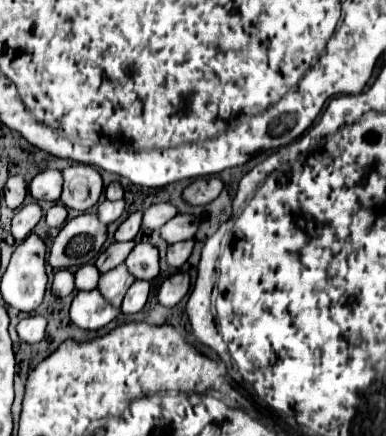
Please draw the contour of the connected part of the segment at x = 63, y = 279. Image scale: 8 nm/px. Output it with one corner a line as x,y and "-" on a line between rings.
68,269
56,271
52,281
52,293
62,299
62,297
68,297
72,291
74,291
74,275

